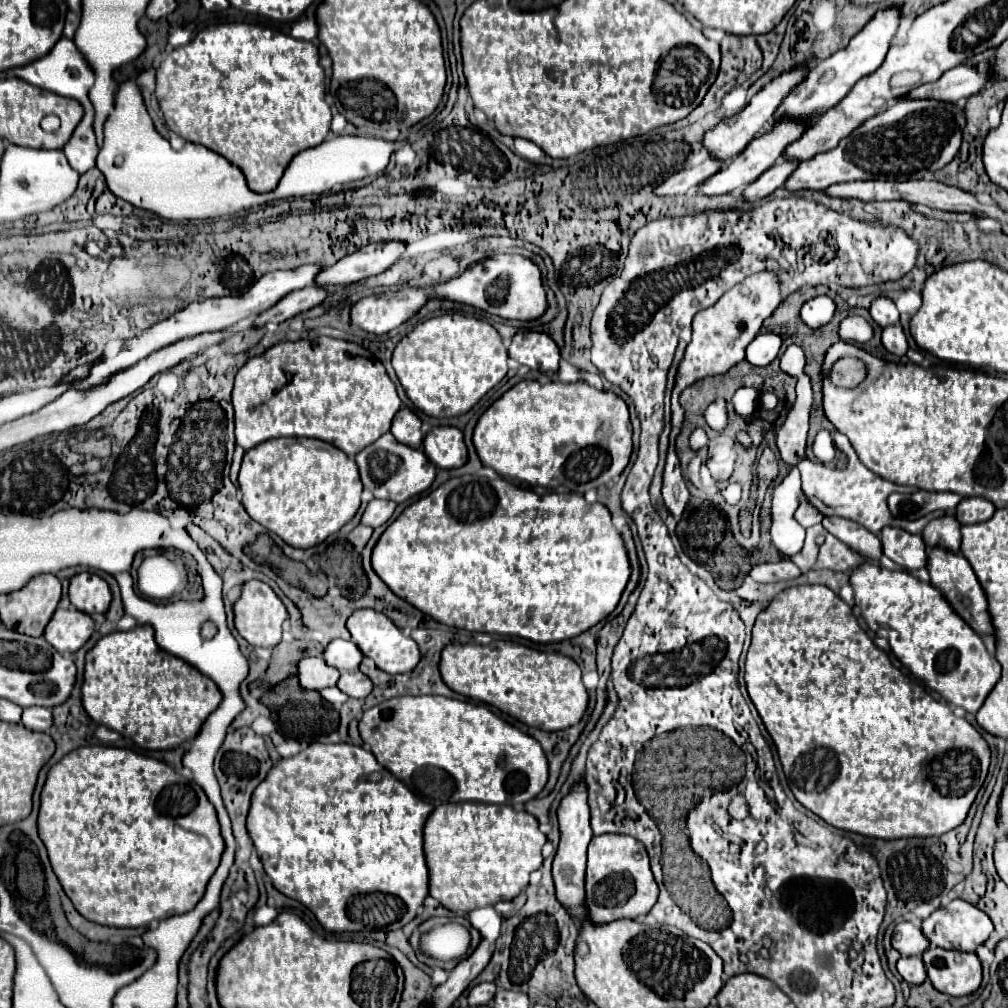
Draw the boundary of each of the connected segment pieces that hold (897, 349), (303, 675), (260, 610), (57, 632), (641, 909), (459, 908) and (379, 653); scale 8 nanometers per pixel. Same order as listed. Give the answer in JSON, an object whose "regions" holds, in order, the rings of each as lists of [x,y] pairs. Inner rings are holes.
{"regions":[[[[901,324],[885,328],[881,340],[883,340],[883,346],[889,352],[893,352],[897,356],[905,356],[905,352],[907,352],[907,338],[905,338],[905,332],[903,332]]],[[[301,658],[297,664],[299,684],[309,690],[323,690],[335,686],[339,680],[339,670],[331,668],[323,658]]],[[[249,580],[241,588],[241,596],[233,604],[235,628],[251,644],[261,648],[273,648],[281,642],[281,624],[287,620],[287,610],[279,596],[261,580]]],[[[57,607],[57,612],[45,628],[45,640],[53,644],[59,652],[77,652],[95,632],[95,622],[89,614],[69,607]]],[[[623,834],[593,836],[589,844],[585,878],[585,904],[593,924],[607,924],[619,918],[635,920],[653,908],[657,894],[659,888],[649,868],[649,856],[641,842]],[[635,854],[641,854],[641,858],[635,858]]],[[[457,802],[457,804],[441,804],[437,806],[425,824],[425,860],[427,860],[427,868],[429,868],[429,896],[433,896],[435,900],[439,900],[447,910],[453,912],[471,912],[475,908],[485,908],[485,906],[495,906],[501,900],[513,900],[515,896],[519,896],[521,888],[529,884],[529,874],[533,870],[539,870],[543,864],[543,856],[541,856],[541,848],[547,842],[545,834],[541,834],[541,830],[537,828],[537,820],[527,814],[525,810],[517,812],[511,806],[493,806],[493,804],[481,804],[481,802]]],[[[355,610],[347,620],[347,630],[351,632],[351,640],[359,646],[359,650],[369,656],[379,670],[387,674],[405,674],[411,672],[419,662],[419,648],[415,640],[401,634],[401,630],[381,612],[375,610]]]]}

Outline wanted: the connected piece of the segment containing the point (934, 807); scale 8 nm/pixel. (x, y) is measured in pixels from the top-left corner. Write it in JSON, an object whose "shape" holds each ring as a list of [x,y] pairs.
{"shape":[[[801,584],[787,588],[779,592],[771,604],[757,616],[755,626],[753,626],[753,640],[747,652],[747,662],[745,662],[745,682],[747,682],[747,692],[767,728],[771,734],[775,748],[779,752],[783,772],[787,776],[789,788],[795,794],[795,798],[809,808],[813,814],[823,818],[827,824],[839,828],[839,830],[849,830],[857,832],[863,836],[873,836],[873,838],[883,838],[883,840],[895,840],[895,838],[913,838],[913,836],[941,836],[953,828],[957,828],[965,818],[967,812],[981,790],[985,776],[989,772],[991,764],[991,750],[981,732],[969,724],[965,717],[958,718],[953,711],[961,706],[955,706],[947,702],[943,696],[940,700],[935,700],[926,690],[931,688],[927,682],[918,678],[917,684],[909,676],[905,676],[899,668],[895,668],[887,656],[887,652],[879,650],[871,638],[865,634],[865,630],[859,626],[857,618],[851,614],[851,608],[837,596],[833,594],[827,586],[821,584]]]}

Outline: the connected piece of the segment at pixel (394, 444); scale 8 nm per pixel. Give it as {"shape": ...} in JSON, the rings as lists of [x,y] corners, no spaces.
{"shape":[[[389,432],[383,434],[373,444],[369,444],[367,448],[363,448],[355,456],[355,462],[357,462],[363,486],[371,490],[375,498],[393,500],[397,504],[425,492],[433,484],[435,472],[437,472],[437,466],[433,466],[433,462],[423,452],[397,442]]]}

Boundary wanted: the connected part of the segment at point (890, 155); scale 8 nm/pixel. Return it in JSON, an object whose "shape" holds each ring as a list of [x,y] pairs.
{"shape":[[[921,98],[899,100],[889,110],[861,124],[861,128],[841,140],[837,148],[801,162],[785,182],[785,188],[825,190],[849,180],[899,180],[923,170],[941,170],[957,156],[965,124],[965,110],[957,104]]]}

